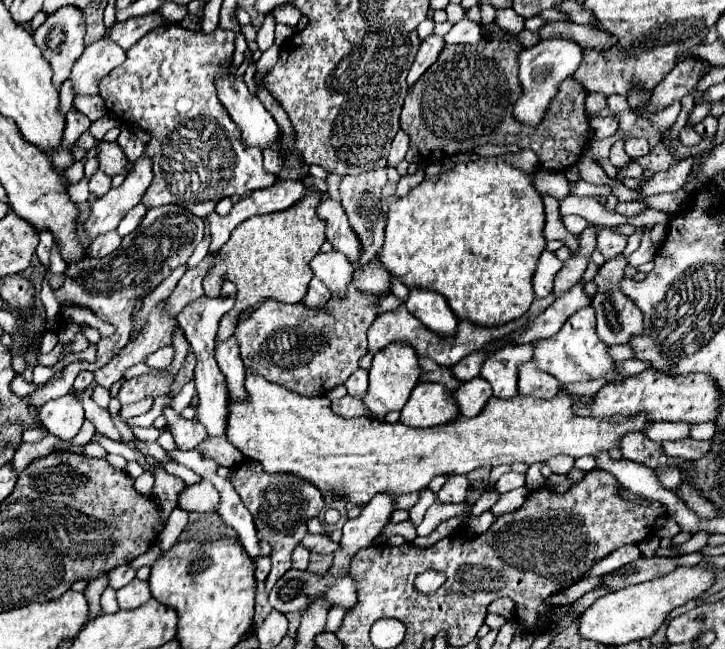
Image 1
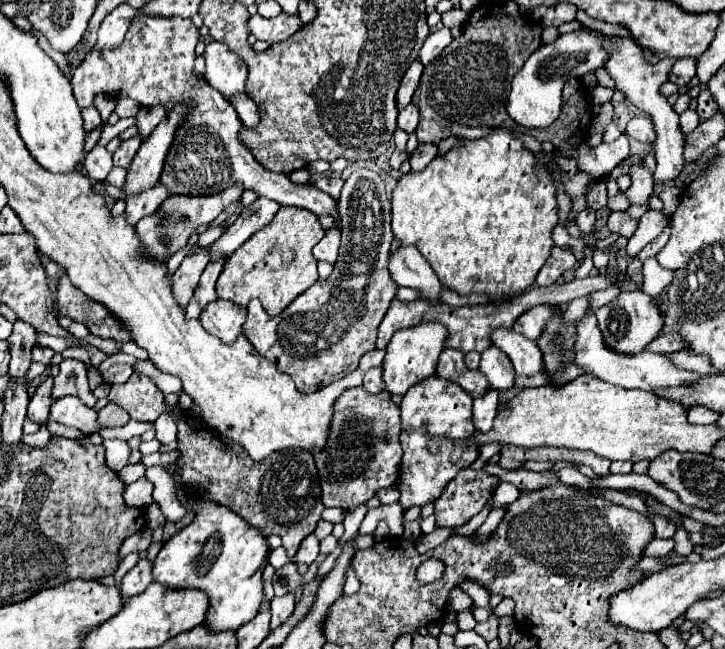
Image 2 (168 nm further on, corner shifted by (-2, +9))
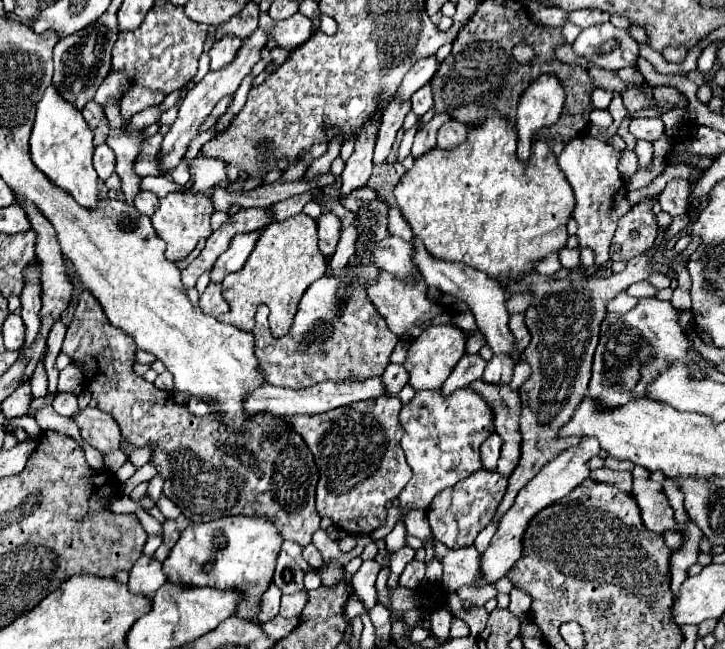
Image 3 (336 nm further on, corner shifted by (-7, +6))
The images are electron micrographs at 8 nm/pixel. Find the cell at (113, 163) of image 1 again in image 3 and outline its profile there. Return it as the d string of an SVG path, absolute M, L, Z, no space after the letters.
M153 135L143 143L143 153L139 155L139 161L135 161L135 173L139 173L139 177L163 175L163 169L159 165L161 139L163 139L163 135Z

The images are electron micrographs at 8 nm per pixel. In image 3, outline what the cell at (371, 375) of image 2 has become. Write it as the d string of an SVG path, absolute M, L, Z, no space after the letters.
M391 363L387 367L387 373L383 373L383 383L387 385L389 395L397 395L409 383L409 373L407 373L407 369L403 365Z

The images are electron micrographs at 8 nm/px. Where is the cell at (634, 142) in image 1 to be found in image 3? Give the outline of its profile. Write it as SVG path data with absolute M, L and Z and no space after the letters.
M633 117L629 125L629 133L635 139L645 139L653 143L665 133L665 127L661 117Z

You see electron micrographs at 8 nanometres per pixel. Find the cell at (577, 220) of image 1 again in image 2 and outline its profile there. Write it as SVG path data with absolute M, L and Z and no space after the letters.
M599 181L594 183L586 197L588 207L595 210L605 207L608 201L605 182Z

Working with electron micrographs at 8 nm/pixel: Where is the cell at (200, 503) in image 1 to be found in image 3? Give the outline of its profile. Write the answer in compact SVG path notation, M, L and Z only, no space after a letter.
M221 517L217 521L191 523L171 549L171 555L163 561L163 571L171 583L243 589L247 601L239 607L237 615L241 619L251 619L251 613L259 609L261 595L271 585L275 559L281 551L281 545L283 537L279 535L279 529L263 517Z

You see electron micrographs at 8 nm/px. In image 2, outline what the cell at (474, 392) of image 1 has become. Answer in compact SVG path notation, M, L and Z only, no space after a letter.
M490 388L482 398L474 400L474 426L476 426L476 430L490 430L494 414L496 414L496 406L498 406L498 396L500 396L500 390Z

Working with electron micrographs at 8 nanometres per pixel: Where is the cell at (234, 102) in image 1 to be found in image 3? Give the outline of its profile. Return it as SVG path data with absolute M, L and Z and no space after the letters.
M235 35L221 37L213 45L213 49L209 51L209 55L211 55L211 69L217 71L217 69L223 69L227 63L231 63L231 59L237 55L241 45L243 45L243 41L239 37L235 37Z

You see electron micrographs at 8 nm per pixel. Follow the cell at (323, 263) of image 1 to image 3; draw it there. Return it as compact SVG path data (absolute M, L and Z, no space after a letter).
M321 213L315 221L317 221L317 235L319 235L319 251L327 257L327 253L335 253L341 221L333 213Z

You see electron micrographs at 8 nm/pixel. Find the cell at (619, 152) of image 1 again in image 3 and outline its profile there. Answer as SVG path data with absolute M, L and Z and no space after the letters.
M575 137L571 139L563 153L559 155L559 167L565 173L569 185L573 187L577 207L573 217L579 225L577 239L579 249L591 249L595 255L595 265L601 267L609 261L609 245L613 233L617 229L617 221L631 209L627 201L627 189L621 173L617 171L617 163L621 157L621 149L615 149L593 137Z

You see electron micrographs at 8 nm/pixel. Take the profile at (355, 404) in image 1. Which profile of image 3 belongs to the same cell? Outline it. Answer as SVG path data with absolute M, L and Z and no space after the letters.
M377 397L375 401L359 401L355 405L345 405L323 415L297 415L289 419L295 433L303 437L307 447L315 457L319 469L317 483L317 509L321 517L329 517L339 529L349 535L367 535L363 531L375 531L385 523L387 501L397 497L411 479L411 467L405 461L405 453L399 445L403 437L403 427L399 423L401 401L397 397Z

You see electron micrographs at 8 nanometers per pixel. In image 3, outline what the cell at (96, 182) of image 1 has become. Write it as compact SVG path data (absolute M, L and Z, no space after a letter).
M107 145L95 147L95 151L93 151L93 167L95 167L101 181L105 181L107 177L113 175L113 171L115 171L115 155L111 153L111 149Z

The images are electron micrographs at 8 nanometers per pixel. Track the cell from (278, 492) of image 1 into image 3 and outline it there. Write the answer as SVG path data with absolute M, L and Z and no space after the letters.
M83 291L79 297L75 319L67 329L61 351L71 355L73 361L81 363L87 391L91 391L91 395L97 399L99 409L109 413L119 423L121 435L129 445L125 455L129 457L131 451L139 447L151 449L149 461L155 465L157 475L165 479L165 489L167 489L165 497L169 497L183 511L187 519L197 523L197 521L219 519L221 515L249 515L249 517L261 515L279 527L283 539L293 539L301 547L311 543L311 535L319 529L319 521L321 521L315 509L315 485L319 473L311 451L295 431L283 433L279 439L271 439L269 431L273 431L277 419L273 415L269 417L259 415L247 423L243 435L235 435L235 433L227 433L229 429L225 429L219 415L197 417L187 409L187 405L175 403L173 393L161 391L153 383L147 383L141 375L133 373L135 351L137 351L135 341L107 321L103 307L95 297L91 297L89 291Z

